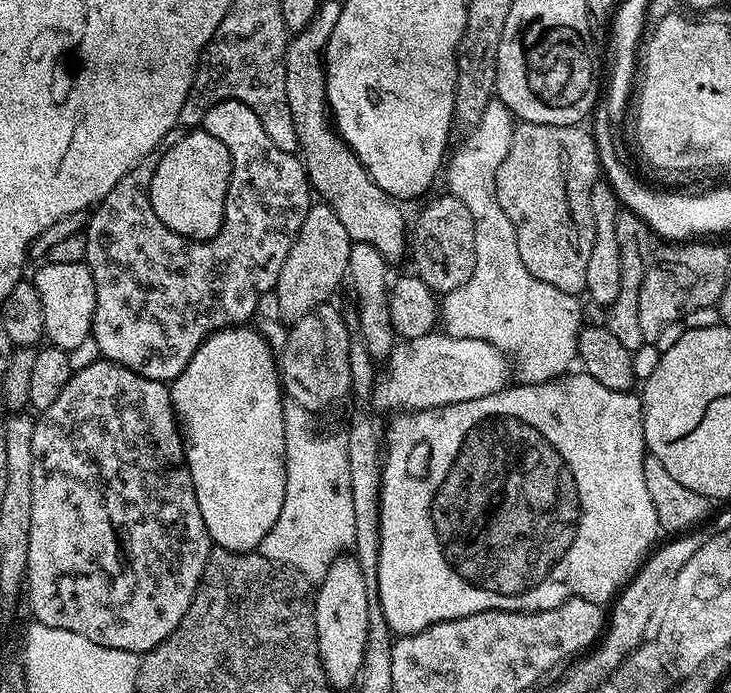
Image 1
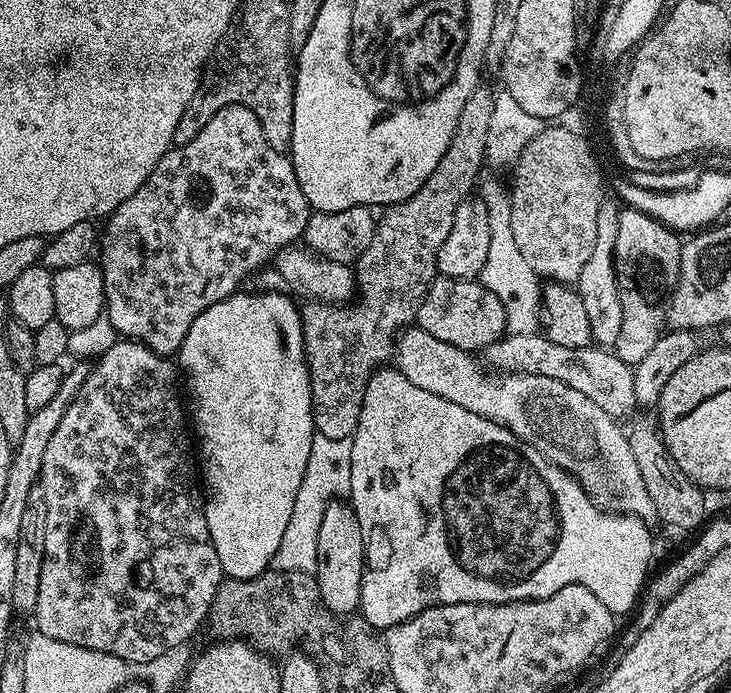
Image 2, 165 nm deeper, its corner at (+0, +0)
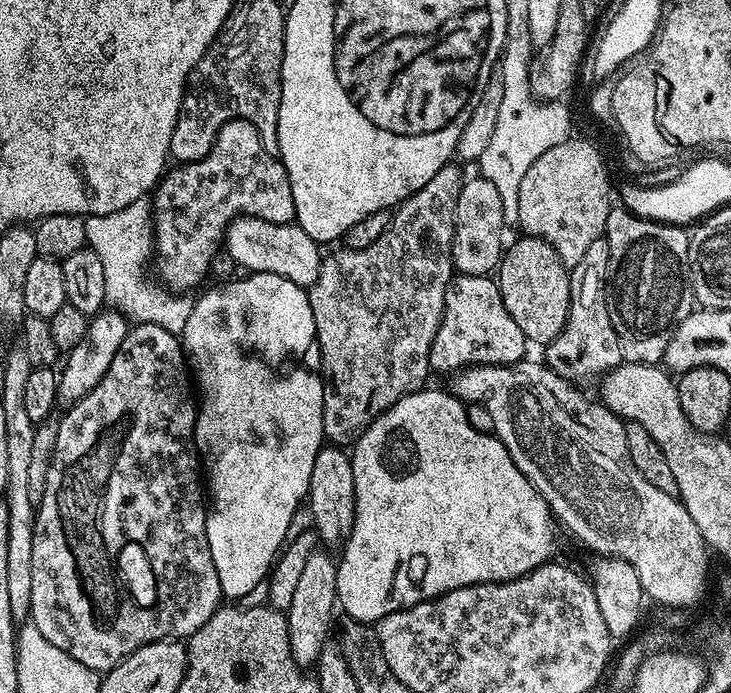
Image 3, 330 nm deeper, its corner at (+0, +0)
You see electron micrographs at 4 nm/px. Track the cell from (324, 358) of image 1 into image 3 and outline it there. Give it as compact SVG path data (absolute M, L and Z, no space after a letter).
M456 162L444 164L426 186L397 204L391 213L388 229L378 242L370 242L365 248L341 247L340 252L332 252L329 256L327 253L320 262L318 282L307 289L322 372L330 389L324 393L324 435L333 445L351 445L370 422L394 406L394 402L421 391L429 383L430 350L442 322L448 283L454 275L454 218L458 210L458 194L466 179L459 166Z

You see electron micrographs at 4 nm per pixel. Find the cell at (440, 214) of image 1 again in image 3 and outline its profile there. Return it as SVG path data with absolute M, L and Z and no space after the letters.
M481 174L465 179L458 194L458 210L454 218L452 267L462 276L492 276L499 269L500 257L506 247L501 194Z

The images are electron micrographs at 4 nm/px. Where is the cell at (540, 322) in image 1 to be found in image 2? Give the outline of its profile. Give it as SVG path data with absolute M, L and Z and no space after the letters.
M485 177L479 183L478 198L486 206L490 223L489 251L478 279L484 288L490 289L502 302L506 312L505 327L510 334L537 332L542 324L542 284L515 245L514 232L510 227L511 193L505 183L503 186L500 181Z

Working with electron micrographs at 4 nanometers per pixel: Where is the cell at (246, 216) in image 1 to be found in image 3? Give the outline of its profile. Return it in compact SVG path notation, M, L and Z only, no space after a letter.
M231 120L226 122L218 130L214 146L210 150L210 154L206 154L204 160L198 162L190 162L189 164L180 164L176 169L165 171L161 181L154 189L154 195L151 197L152 204L152 227L155 228L155 245L154 245L154 265L160 271L158 276L159 283L168 291L179 294L191 293L191 288L199 289L204 279L208 276L208 271L212 268L212 263L216 260L216 255L221 255L224 246L224 232L228 228L228 223L237 220L240 216L253 216L254 218L262 218L266 222L274 222L275 224L291 224L296 219L296 211L294 210L294 194L290 186L290 178L286 174L284 164L280 161L279 155L270 150L266 150L266 146L262 146L262 138L258 134L258 130L250 122L245 120Z

